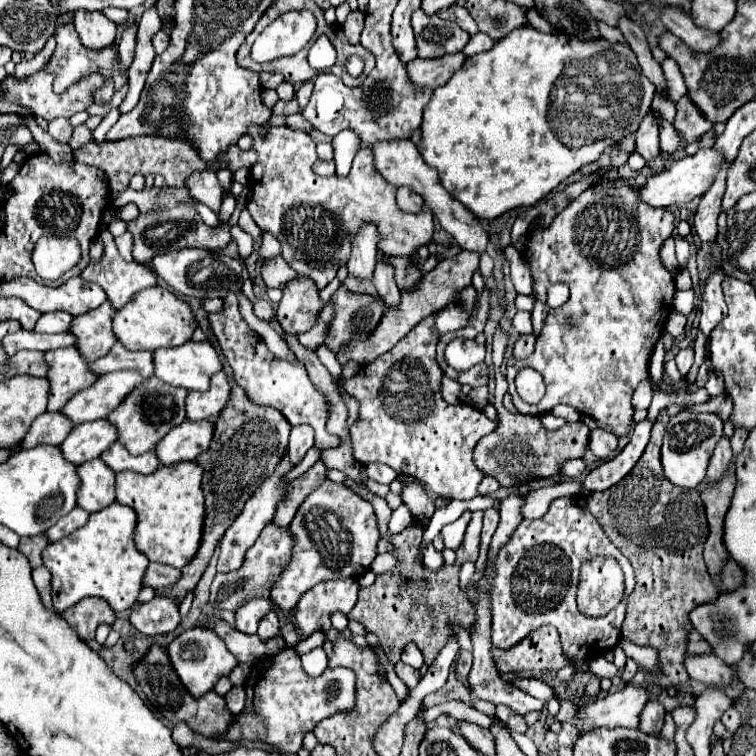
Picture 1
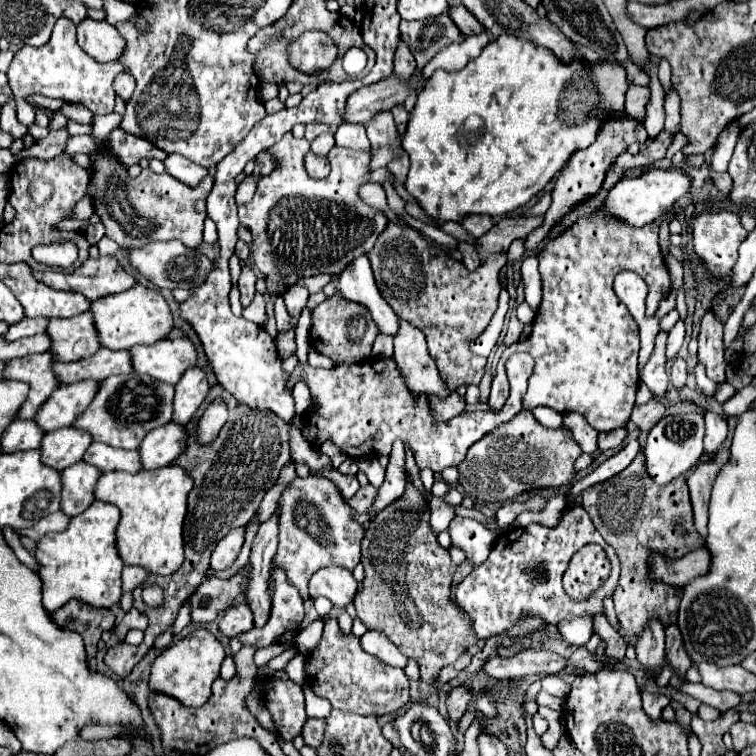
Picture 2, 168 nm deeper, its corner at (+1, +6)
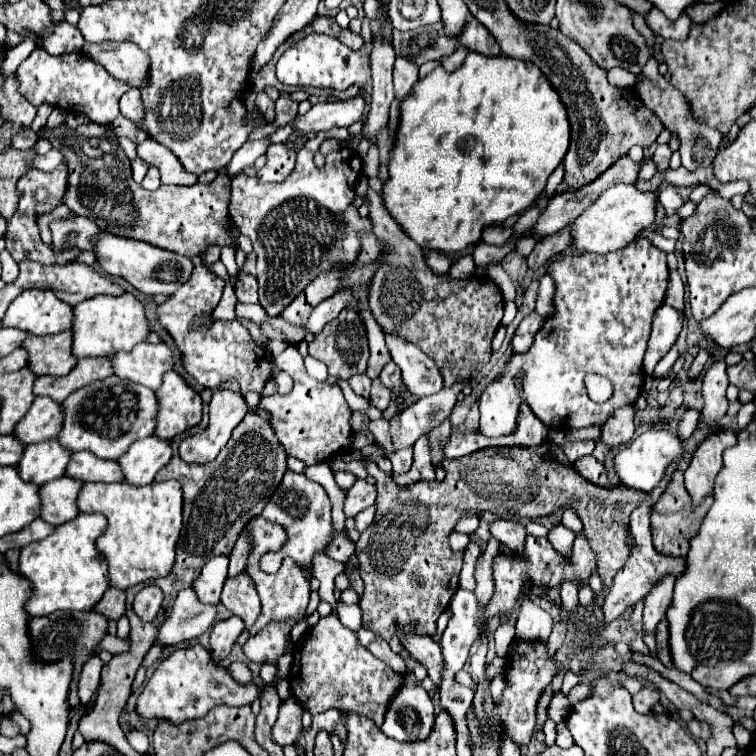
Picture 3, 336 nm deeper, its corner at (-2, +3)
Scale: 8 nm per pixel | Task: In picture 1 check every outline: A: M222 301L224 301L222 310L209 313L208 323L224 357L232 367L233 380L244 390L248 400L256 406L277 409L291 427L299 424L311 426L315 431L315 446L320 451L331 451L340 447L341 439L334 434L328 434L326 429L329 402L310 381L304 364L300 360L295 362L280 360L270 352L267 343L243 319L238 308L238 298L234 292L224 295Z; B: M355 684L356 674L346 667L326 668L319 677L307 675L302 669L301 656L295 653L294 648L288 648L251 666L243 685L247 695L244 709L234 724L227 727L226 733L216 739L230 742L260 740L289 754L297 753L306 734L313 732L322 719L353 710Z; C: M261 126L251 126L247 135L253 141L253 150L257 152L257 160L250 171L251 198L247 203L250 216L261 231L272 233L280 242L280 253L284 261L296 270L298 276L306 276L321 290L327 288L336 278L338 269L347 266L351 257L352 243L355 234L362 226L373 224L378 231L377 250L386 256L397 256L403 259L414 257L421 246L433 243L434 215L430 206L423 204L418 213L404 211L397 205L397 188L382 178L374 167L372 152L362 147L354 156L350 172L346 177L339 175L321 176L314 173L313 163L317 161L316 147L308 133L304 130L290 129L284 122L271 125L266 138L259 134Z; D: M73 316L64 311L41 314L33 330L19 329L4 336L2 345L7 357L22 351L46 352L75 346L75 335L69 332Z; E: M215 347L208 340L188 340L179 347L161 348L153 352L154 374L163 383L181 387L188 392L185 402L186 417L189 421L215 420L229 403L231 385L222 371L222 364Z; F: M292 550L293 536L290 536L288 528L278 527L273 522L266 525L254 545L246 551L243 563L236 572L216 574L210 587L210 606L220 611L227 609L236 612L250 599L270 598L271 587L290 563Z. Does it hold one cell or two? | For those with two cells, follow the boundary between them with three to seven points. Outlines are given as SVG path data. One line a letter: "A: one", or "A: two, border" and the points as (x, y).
A: one
B: one
C: one
D: two, border (33, 329), (35, 332), (42, 333), (68, 330)
E: two, border (221, 370), (218, 370), (209, 379), (209, 385), (205, 391), (187, 391)
F: one

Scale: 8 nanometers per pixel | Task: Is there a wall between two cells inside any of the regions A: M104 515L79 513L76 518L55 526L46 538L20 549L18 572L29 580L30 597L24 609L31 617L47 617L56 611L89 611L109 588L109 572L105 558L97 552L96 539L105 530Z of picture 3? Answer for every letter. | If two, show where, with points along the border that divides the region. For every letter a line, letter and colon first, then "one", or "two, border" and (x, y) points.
A: one

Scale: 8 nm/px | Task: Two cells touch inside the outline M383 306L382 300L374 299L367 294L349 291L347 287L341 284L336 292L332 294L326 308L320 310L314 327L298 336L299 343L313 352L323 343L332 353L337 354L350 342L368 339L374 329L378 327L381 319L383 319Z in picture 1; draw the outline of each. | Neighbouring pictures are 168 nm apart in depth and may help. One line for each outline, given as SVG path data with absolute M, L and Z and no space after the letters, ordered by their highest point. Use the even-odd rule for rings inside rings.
M343 284L332 294L330 302L334 316L323 344L334 354L350 342L368 339L383 319L382 300L349 291Z
M329 301L326 308L320 310L319 316L317 316L317 323L315 323L314 327L312 327L310 331L298 336L299 343L309 351L316 351L320 345L324 343L324 339L326 339L328 328L330 327L333 316L333 305L332 302Z

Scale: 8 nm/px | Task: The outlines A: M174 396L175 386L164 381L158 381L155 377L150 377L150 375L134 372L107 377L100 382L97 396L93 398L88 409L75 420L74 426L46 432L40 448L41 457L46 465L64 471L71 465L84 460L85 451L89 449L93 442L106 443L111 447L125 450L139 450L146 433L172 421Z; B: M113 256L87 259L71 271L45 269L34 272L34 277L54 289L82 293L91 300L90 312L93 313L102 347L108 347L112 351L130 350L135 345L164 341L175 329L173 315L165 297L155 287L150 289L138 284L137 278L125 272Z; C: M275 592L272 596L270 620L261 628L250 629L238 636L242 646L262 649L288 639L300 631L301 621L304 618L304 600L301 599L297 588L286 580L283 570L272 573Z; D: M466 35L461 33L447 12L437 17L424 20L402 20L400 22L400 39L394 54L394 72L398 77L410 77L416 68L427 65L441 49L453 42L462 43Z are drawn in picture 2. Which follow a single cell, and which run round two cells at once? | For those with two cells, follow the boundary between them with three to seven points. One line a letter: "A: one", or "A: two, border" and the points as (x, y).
A: two, border (74, 427), (83, 428), (94, 441)
B: two, border (138, 284), (121, 292), (108, 294), (91, 301)
C: one
D: two, border (400, 38), (411, 52), (417, 67)

